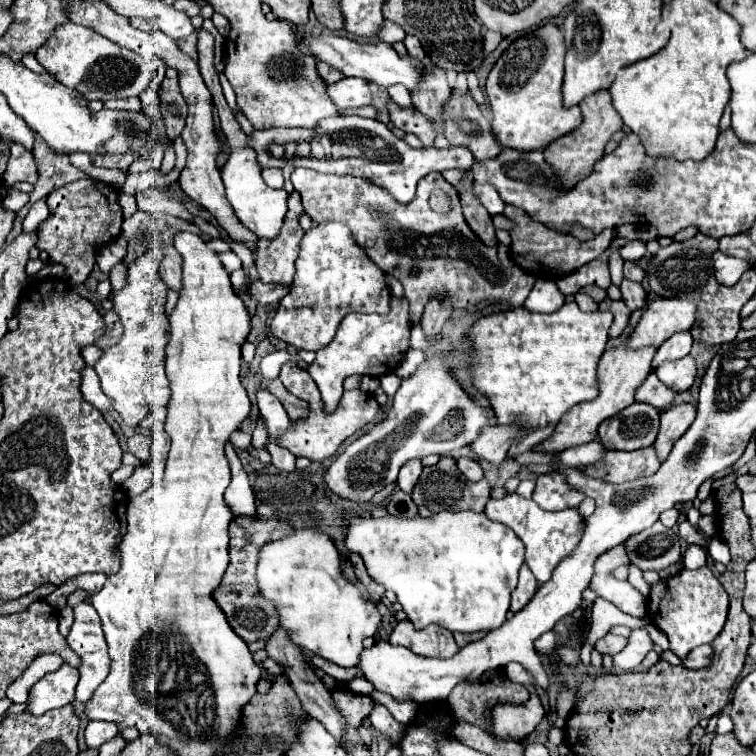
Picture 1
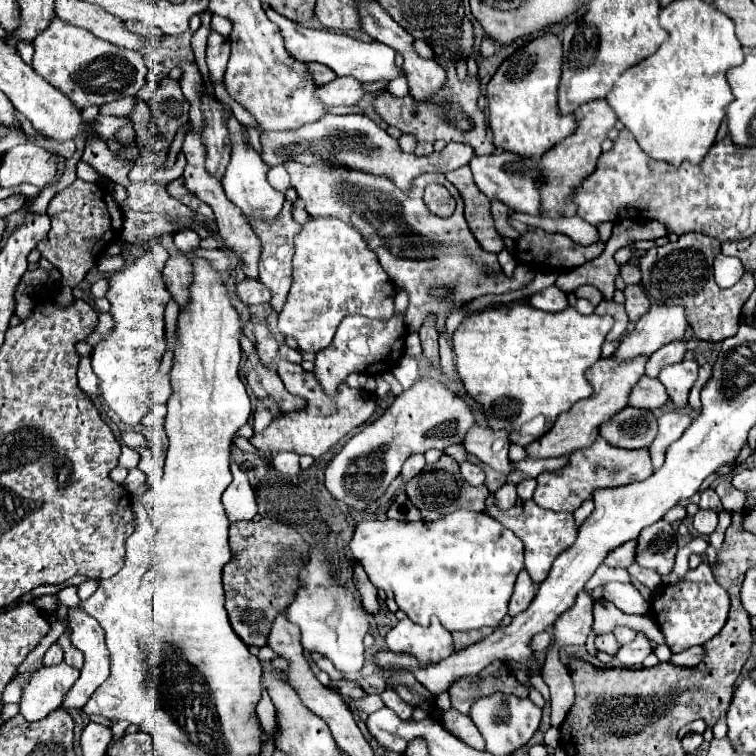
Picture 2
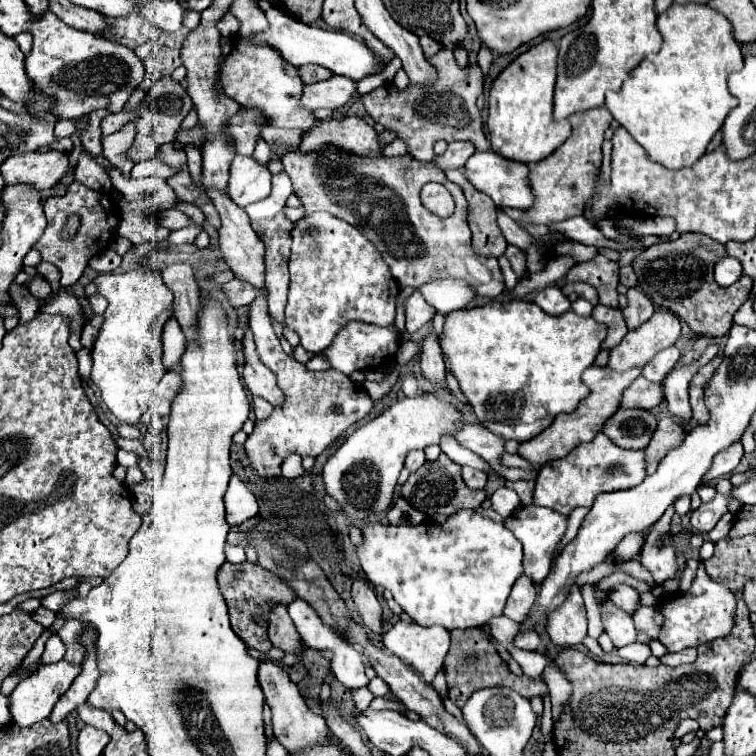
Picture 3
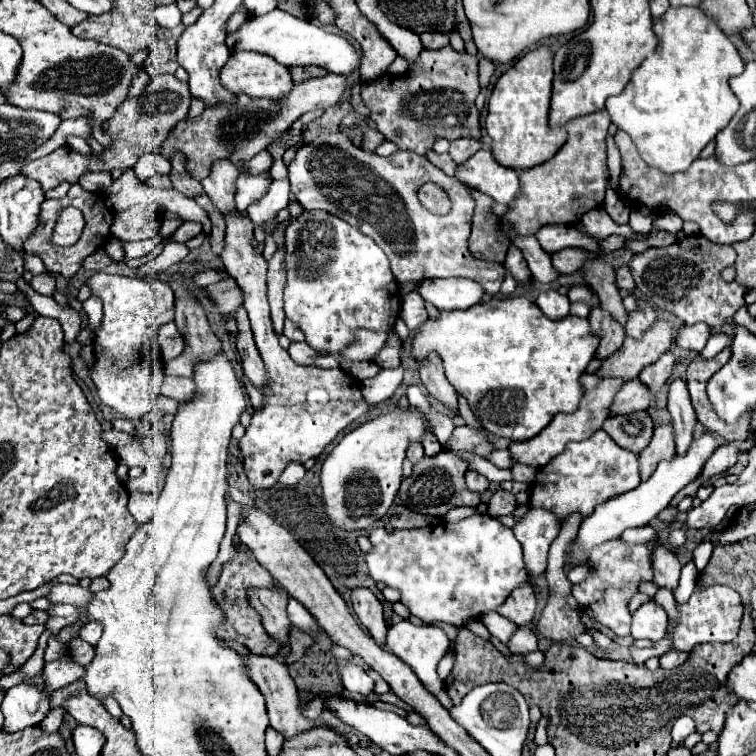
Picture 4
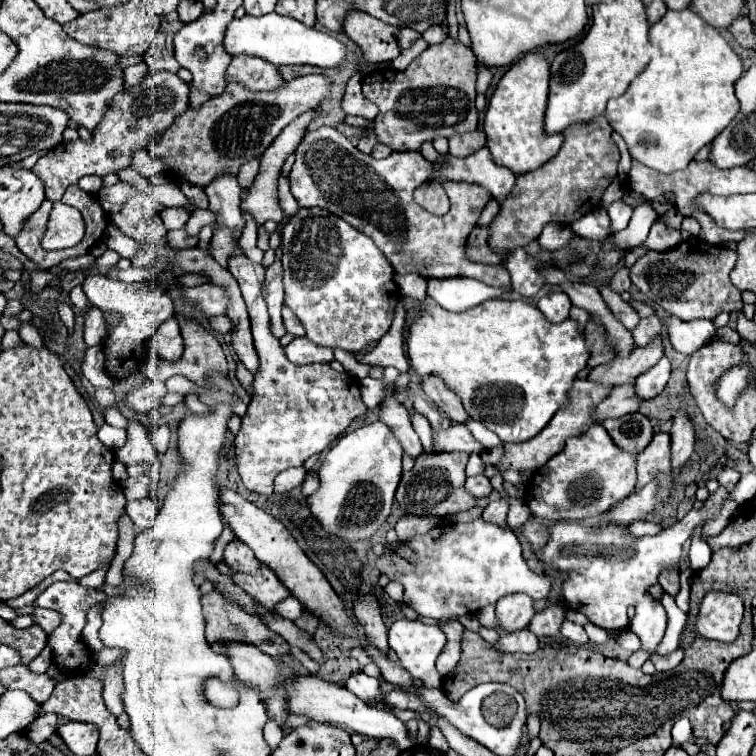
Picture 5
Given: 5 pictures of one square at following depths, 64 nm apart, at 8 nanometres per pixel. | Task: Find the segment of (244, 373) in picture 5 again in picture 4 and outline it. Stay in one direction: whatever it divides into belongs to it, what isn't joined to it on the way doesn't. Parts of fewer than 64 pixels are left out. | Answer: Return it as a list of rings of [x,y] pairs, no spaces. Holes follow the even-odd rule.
[[[245,376],[242,377],[242,382],[244,384],[247,394],[249,395],[249,399],[252,402],[252,407],[256,410],[261,409],[261,401],[264,400],[264,396],[254,387],[251,381]]]

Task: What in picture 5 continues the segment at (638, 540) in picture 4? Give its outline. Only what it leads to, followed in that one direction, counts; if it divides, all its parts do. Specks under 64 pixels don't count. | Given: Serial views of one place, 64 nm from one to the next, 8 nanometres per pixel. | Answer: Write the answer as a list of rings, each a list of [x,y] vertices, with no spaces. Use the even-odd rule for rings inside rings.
[[[642,520],[642,522],[636,522],[636,524],[630,524],[628,530],[638,536],[638,534],[658,534],[662,530],[662,524],[658,522],[648,522],[648,520]]]

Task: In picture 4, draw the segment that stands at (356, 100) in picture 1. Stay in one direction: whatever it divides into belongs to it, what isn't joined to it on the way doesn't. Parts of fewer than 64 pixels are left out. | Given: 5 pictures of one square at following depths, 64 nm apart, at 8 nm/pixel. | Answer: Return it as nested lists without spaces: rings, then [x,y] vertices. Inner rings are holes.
[[[326,74],[320,78],[294,84],[292,92],[284,100],[264,100],[264,98],[250,98],[244,94],[236,94],[236,104],[224,104],[224,108],[206,108],[196,118],[180,120],[164,140],[160,148],[160,156],[170,160],[176,152],[182,152],[186,156],[188,174],[200,182],[208,176],[208,168],[212,168],[212,160],[220,160],[220,156],[228,156],[234,164],[236,160],[244,160],[244,162],[250,160],[258,152],[266,150],[268,144],[278,134],[288,130],[302,114],[318,108],[328,108],[340,102],[344,88],[346,88],[344,76]]]

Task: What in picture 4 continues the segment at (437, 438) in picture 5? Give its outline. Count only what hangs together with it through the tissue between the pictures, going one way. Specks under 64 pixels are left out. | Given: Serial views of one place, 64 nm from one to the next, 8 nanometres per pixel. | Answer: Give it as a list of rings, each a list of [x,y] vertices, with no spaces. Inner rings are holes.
[[[458,426],[454,428],[452,436],[448,438],[448,442],[444,444],[444,448],[448,450],[466,450],[466,452],[476,452],[478,456],[486,456],[490,452],[494,452],[496,448],[488,442],[488,438],[484,434],[478,434],[476,430],[468,428],[468,426]]]

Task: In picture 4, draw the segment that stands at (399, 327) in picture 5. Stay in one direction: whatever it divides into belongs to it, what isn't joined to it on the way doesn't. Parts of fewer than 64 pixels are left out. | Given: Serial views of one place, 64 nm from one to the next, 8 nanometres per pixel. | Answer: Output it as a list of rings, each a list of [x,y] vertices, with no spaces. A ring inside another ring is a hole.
[[[392,328],[390,334],[388,334],[388,344],[384,344],[384,347],[373,359],[373,362],[381,368],[398,368],[398,366],[402,366],[400,346],[402,346],[402,340],[396,334],[396,330]]]

